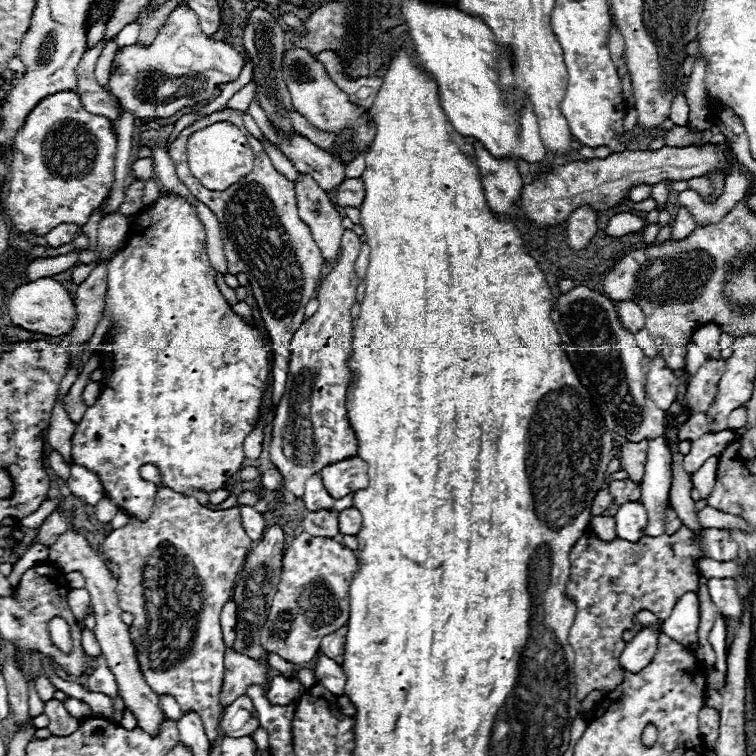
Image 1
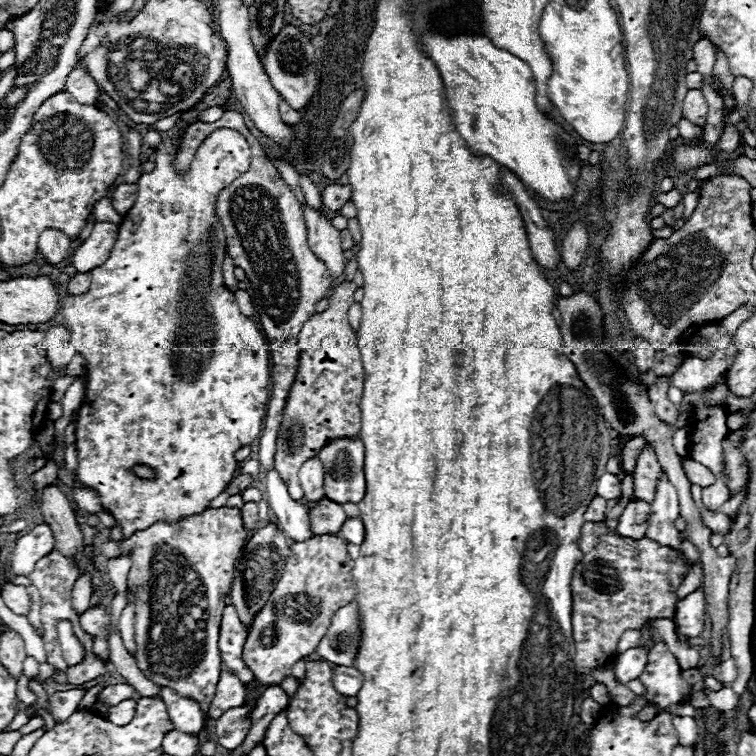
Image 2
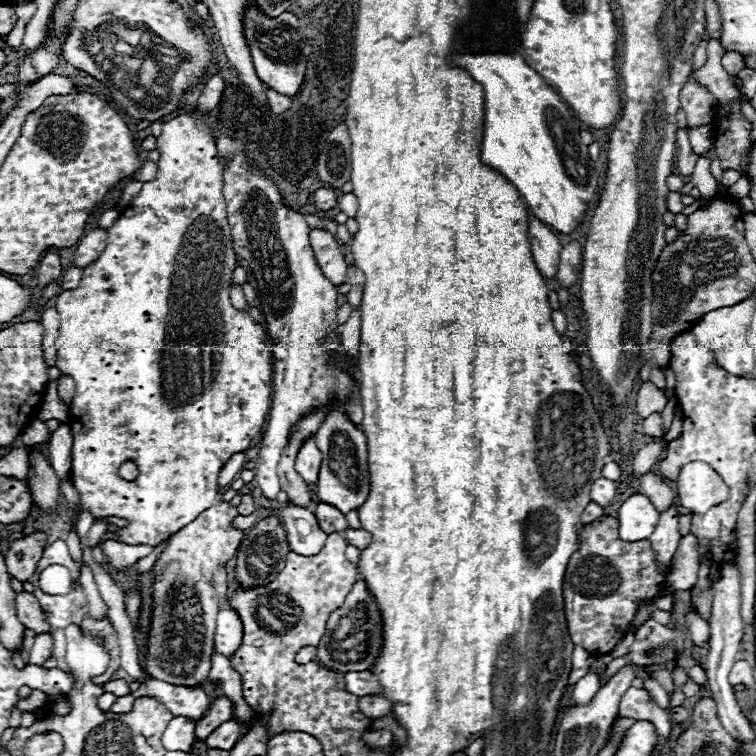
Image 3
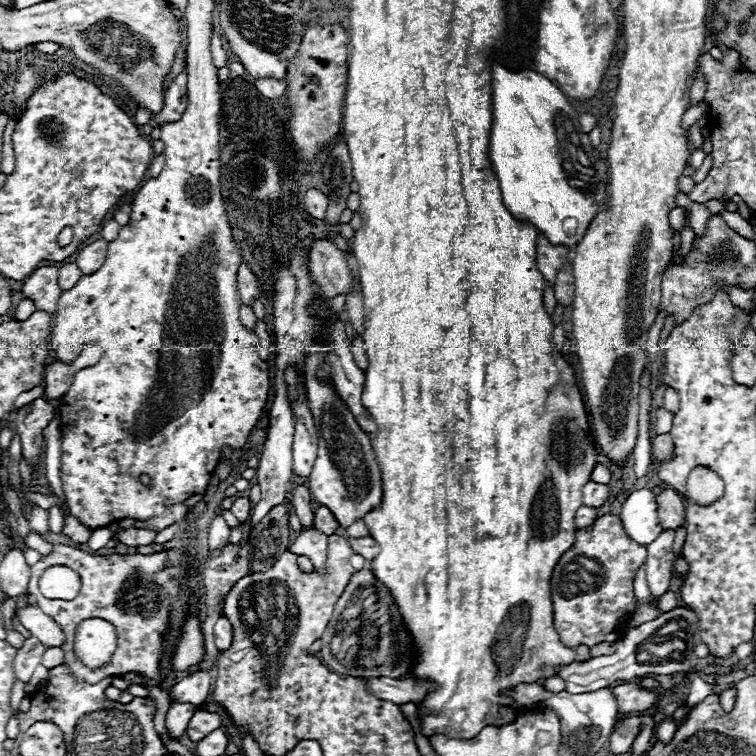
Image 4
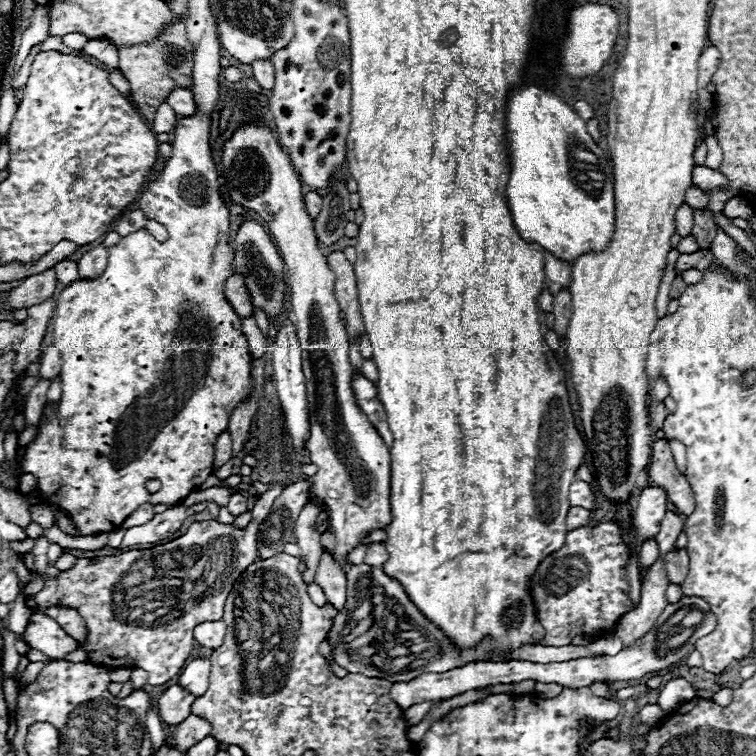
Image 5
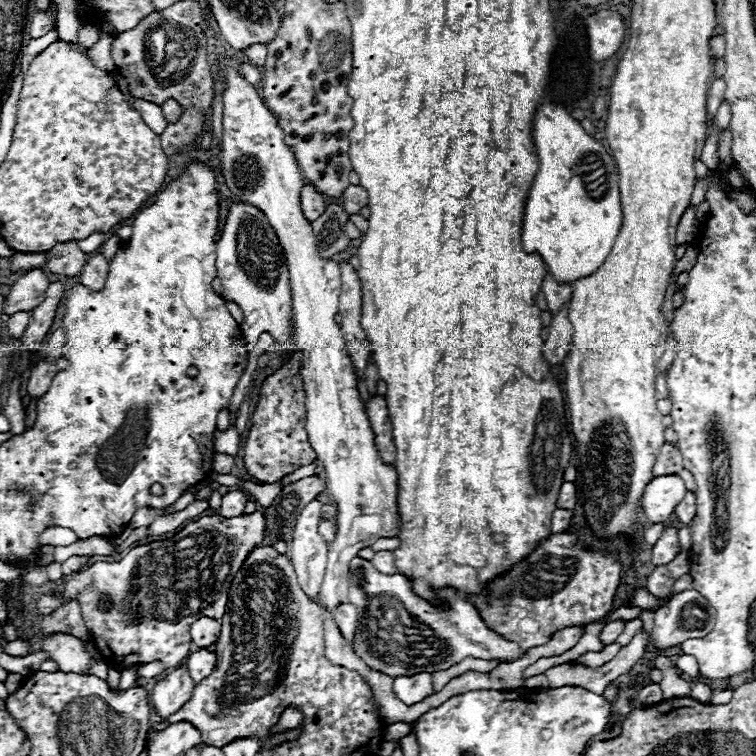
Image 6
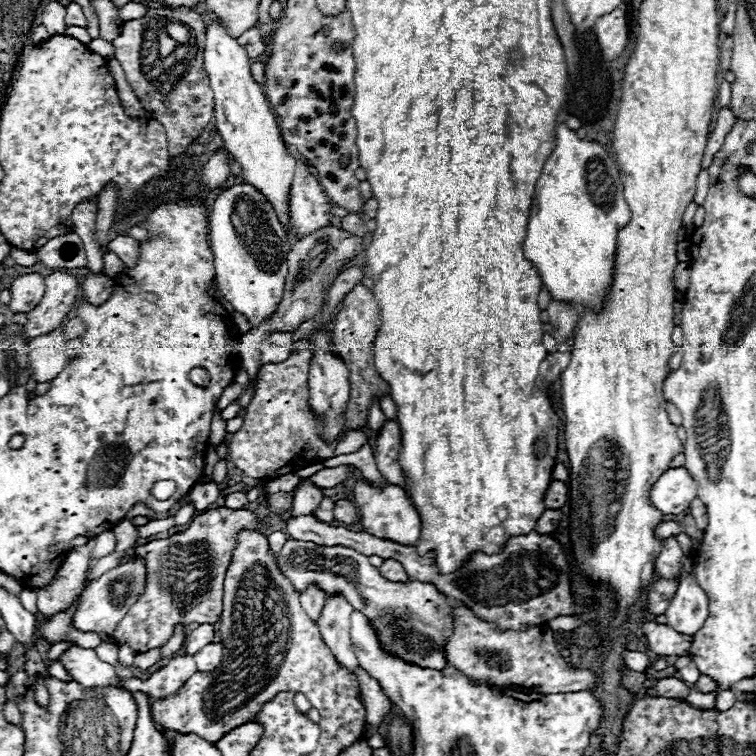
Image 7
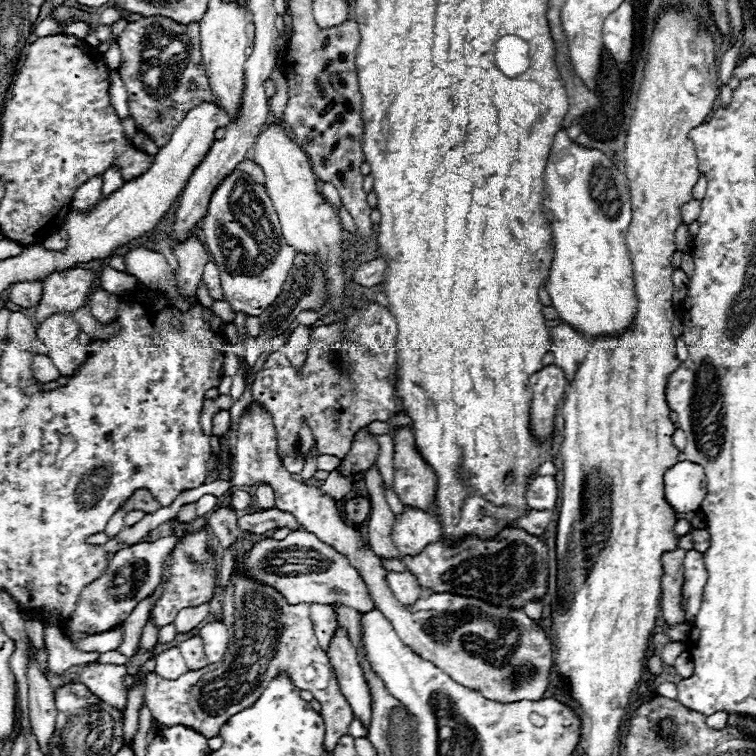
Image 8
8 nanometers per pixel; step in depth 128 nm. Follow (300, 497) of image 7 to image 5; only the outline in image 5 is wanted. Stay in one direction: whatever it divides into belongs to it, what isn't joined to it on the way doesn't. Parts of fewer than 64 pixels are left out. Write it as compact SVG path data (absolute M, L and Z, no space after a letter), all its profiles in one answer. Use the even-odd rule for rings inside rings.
M306 504L296 520L294 526L294 536L296 536L296 544L300 548L300 556L306 562L306 570L302 572L302 578L306 580L306 584L314 582L314 574L316 568L320 564L324 546L320 544L320 532L316 528L316 518L318 518L320 508L316 504Z

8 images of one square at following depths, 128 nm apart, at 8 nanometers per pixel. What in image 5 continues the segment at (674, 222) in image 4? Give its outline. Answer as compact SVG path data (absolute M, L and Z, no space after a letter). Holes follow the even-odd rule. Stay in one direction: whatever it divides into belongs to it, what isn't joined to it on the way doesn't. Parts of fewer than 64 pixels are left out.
M684 204L676 212L676 234L682 236L682 238L690 236L692 234L692 224L694 224L694 212L688 204Z

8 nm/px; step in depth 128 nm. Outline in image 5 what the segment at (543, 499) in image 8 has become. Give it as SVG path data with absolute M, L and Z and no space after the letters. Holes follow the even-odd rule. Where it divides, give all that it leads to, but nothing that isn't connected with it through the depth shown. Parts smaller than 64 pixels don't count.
M574 480L574 484L570 484L568 500L570 500L570 506L582 506L586 510L594 508L594 492L592 492L590 484L586 484L582 480Z

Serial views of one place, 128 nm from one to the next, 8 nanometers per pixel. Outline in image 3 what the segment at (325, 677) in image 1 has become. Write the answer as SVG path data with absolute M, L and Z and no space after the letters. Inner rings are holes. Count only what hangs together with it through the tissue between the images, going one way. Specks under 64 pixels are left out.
M348 672L344 674L346 690L356 696L378 696L380 694L380 682L372 672Z

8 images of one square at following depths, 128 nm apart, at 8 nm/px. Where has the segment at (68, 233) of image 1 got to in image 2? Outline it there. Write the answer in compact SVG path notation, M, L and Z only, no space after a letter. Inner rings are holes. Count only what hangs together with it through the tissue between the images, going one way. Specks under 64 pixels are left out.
M46 230L46 232L42 232L42 236L38 240L38 250L42 252L42 256L48 264L56 266L58 262L62 262L68 256L70 242L72 240L66 234L62 234L60 230Z

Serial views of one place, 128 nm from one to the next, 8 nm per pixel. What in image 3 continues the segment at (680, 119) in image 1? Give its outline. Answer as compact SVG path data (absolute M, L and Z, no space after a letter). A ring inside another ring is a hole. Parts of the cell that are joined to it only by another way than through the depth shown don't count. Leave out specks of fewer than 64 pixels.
M702 126L702 128L688 130L688 136L690 136L690 146L692 146L694 154L704 156L712 148L712 142L714 142L712 126Z

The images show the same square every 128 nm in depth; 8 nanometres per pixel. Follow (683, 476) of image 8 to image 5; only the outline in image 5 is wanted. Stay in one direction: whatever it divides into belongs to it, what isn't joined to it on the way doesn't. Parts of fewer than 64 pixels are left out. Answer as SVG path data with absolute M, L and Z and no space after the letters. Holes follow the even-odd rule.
M646 486L638 496L634 530L648 540L660 530L660 522L668 510L668 492L662 486Z

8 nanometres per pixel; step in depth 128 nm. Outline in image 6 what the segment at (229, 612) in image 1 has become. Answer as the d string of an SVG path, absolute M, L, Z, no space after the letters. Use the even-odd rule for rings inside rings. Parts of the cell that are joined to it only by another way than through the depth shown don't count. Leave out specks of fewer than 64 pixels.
M206 616L198 618L190 628L190 636L192 636L194 646L208 648L220 636L220 622L214 620L214 618L206 618Z

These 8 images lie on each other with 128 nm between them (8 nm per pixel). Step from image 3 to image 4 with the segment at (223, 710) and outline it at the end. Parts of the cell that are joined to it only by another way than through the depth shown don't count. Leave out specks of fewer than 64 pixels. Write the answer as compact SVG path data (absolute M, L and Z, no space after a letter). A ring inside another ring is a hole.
M196 710L192 720L190 720L190 728L186 728L186 736L192 742L198 742L204 736L208 736L210 732L214 732L216 728L220 728L220 716L218 714Z

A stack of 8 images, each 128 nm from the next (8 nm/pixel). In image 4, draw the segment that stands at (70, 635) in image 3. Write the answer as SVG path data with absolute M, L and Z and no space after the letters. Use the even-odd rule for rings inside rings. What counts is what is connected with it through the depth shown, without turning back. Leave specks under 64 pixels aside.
M100 618L86 620L78 626L76 656L90 668L96 668L110 660L116 650L116 628Z

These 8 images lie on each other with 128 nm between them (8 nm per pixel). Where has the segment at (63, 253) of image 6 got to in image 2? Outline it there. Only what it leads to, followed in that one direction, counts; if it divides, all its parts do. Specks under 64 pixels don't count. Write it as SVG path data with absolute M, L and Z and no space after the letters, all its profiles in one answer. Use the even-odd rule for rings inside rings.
M76 272L68 280L68 294L84 294L90 286L90 274L88 272Z

